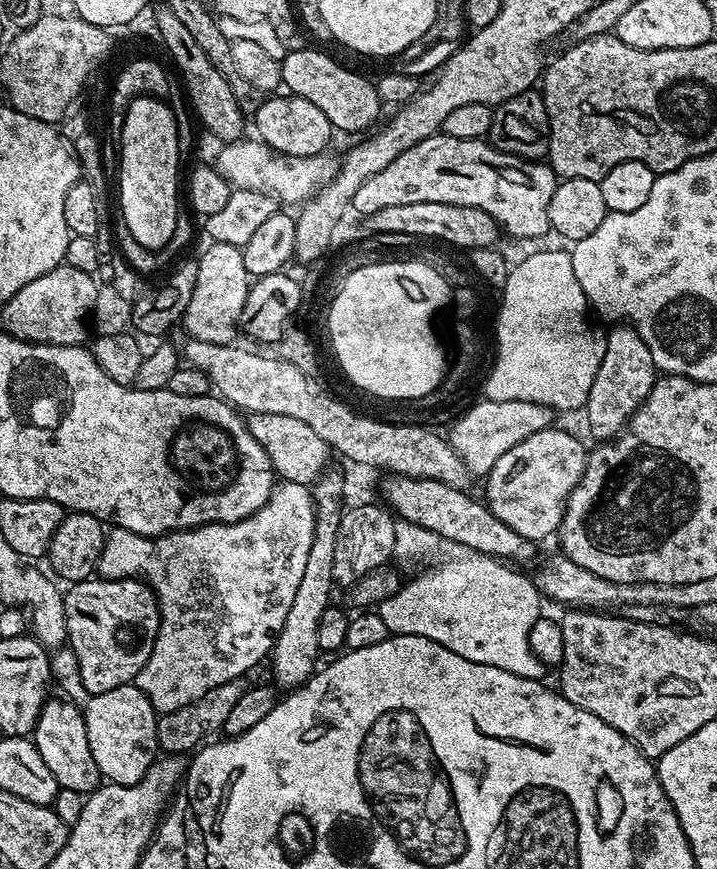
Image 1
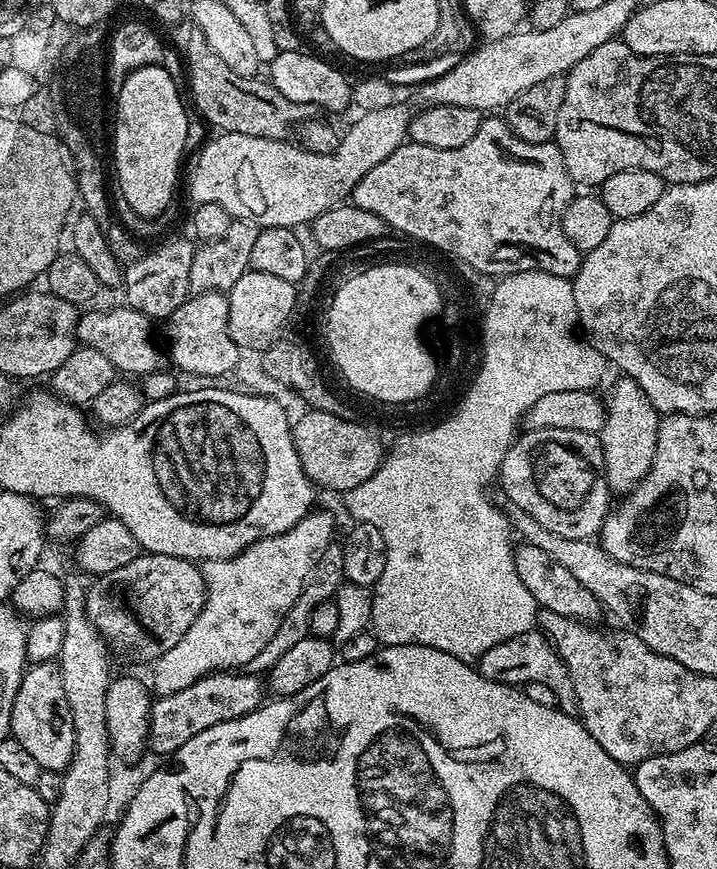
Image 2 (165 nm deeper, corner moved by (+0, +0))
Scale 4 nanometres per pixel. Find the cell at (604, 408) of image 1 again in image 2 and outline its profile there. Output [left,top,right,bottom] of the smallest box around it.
[598,378,661,493]

